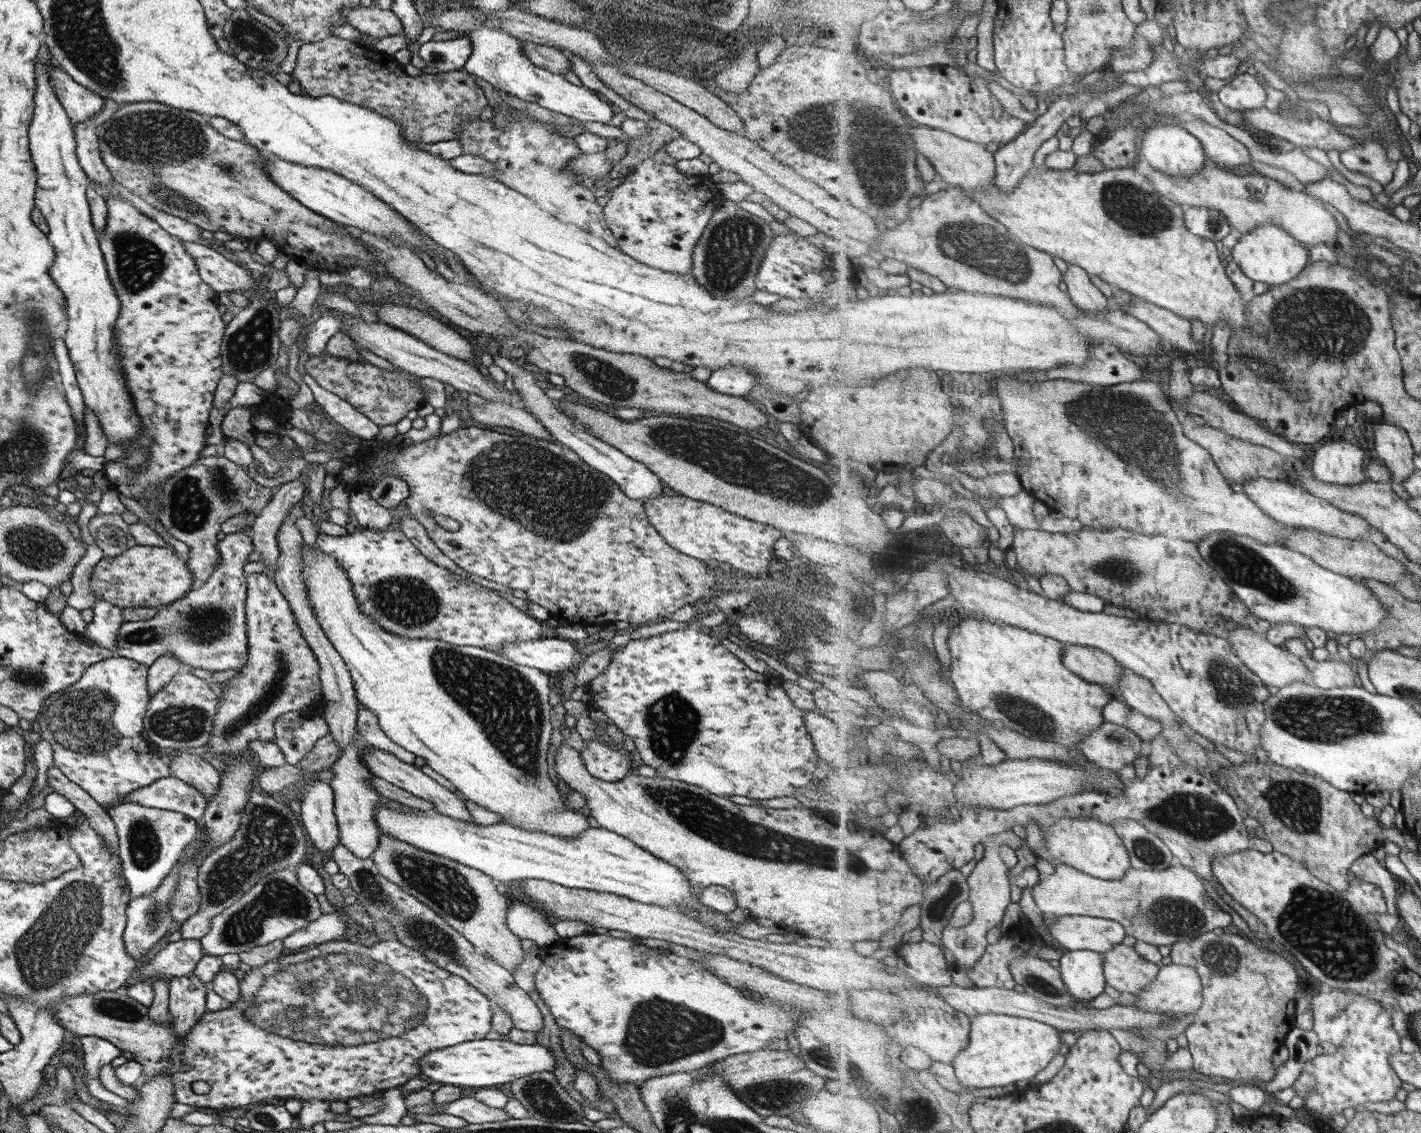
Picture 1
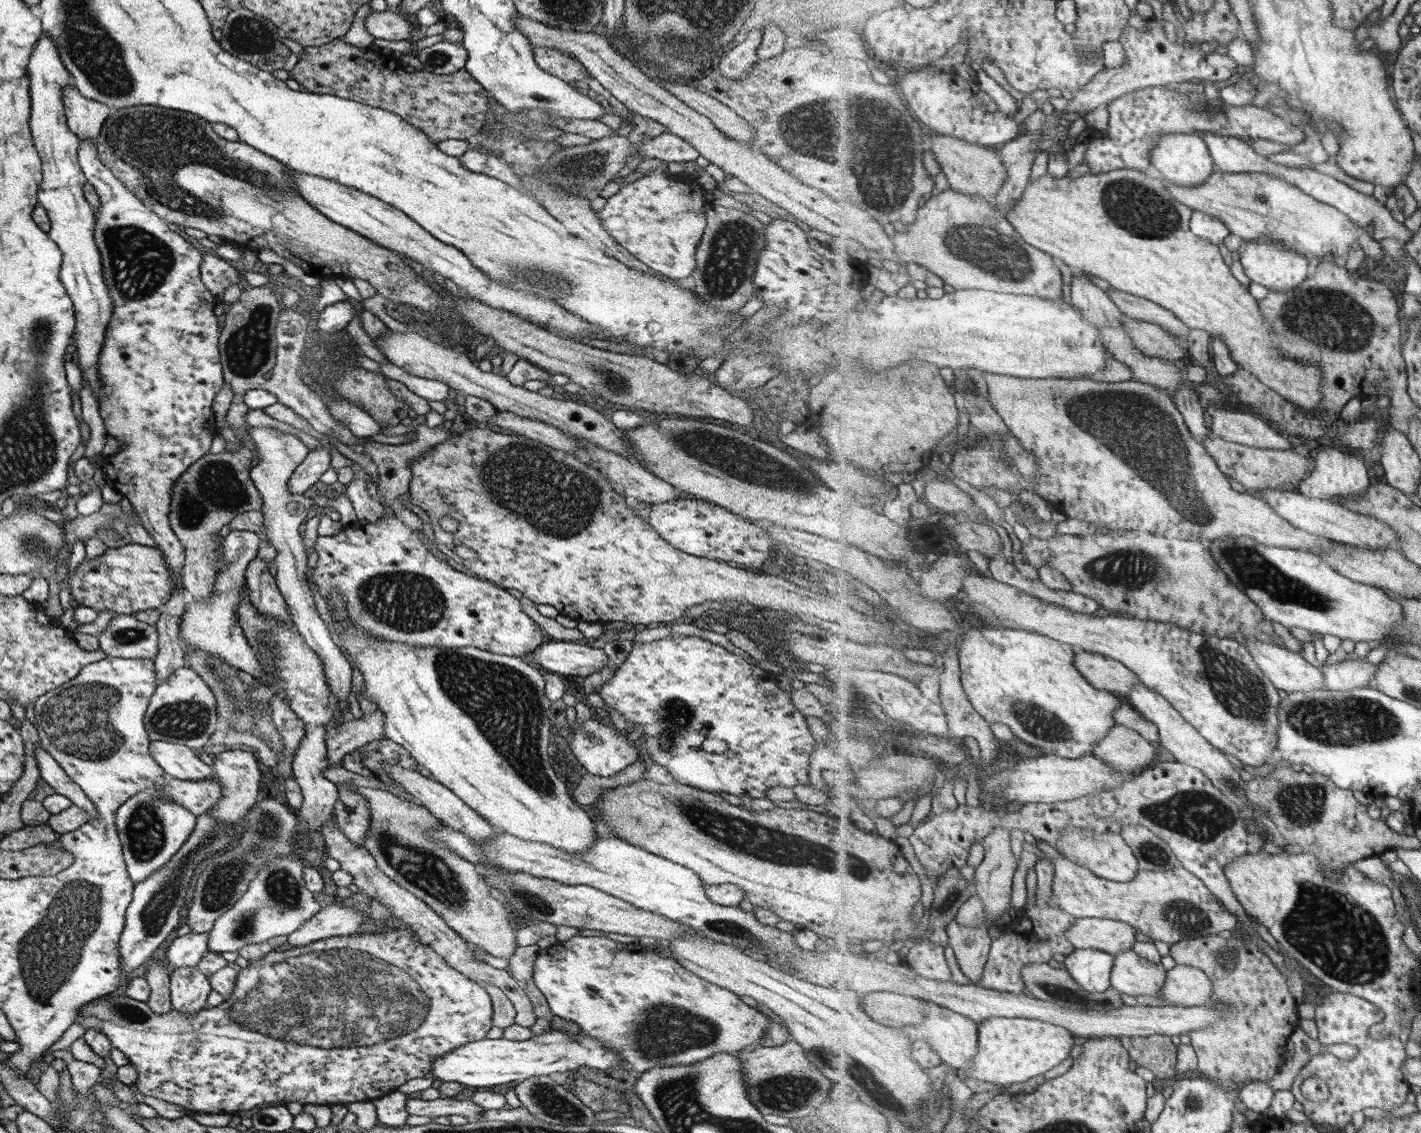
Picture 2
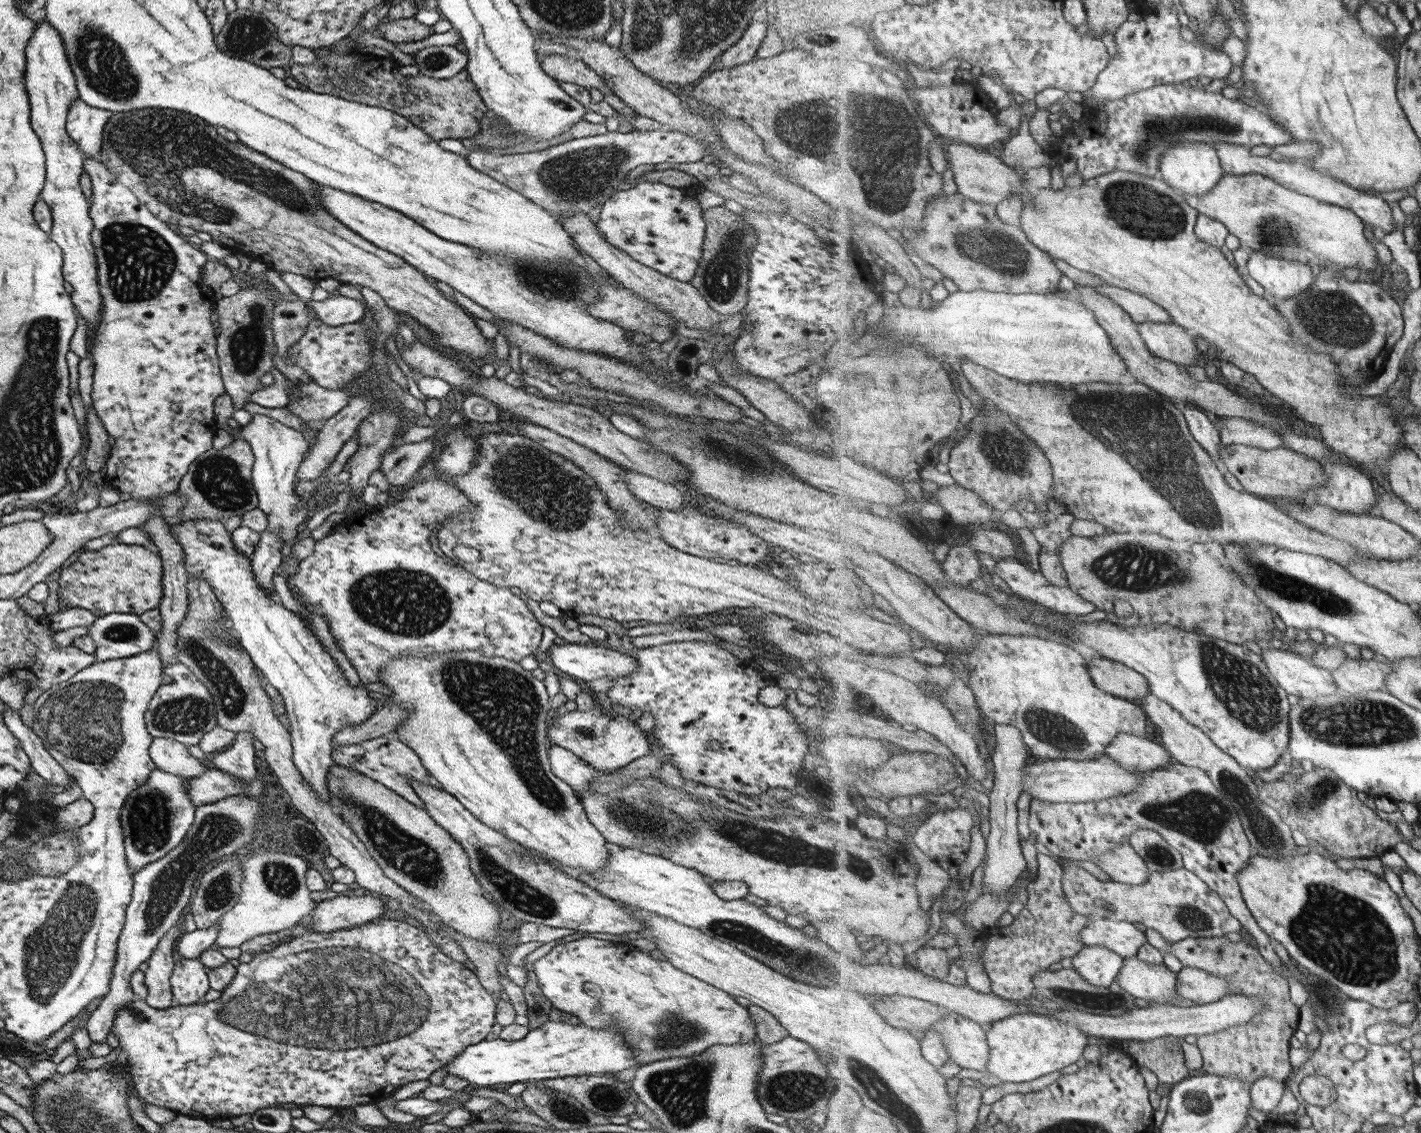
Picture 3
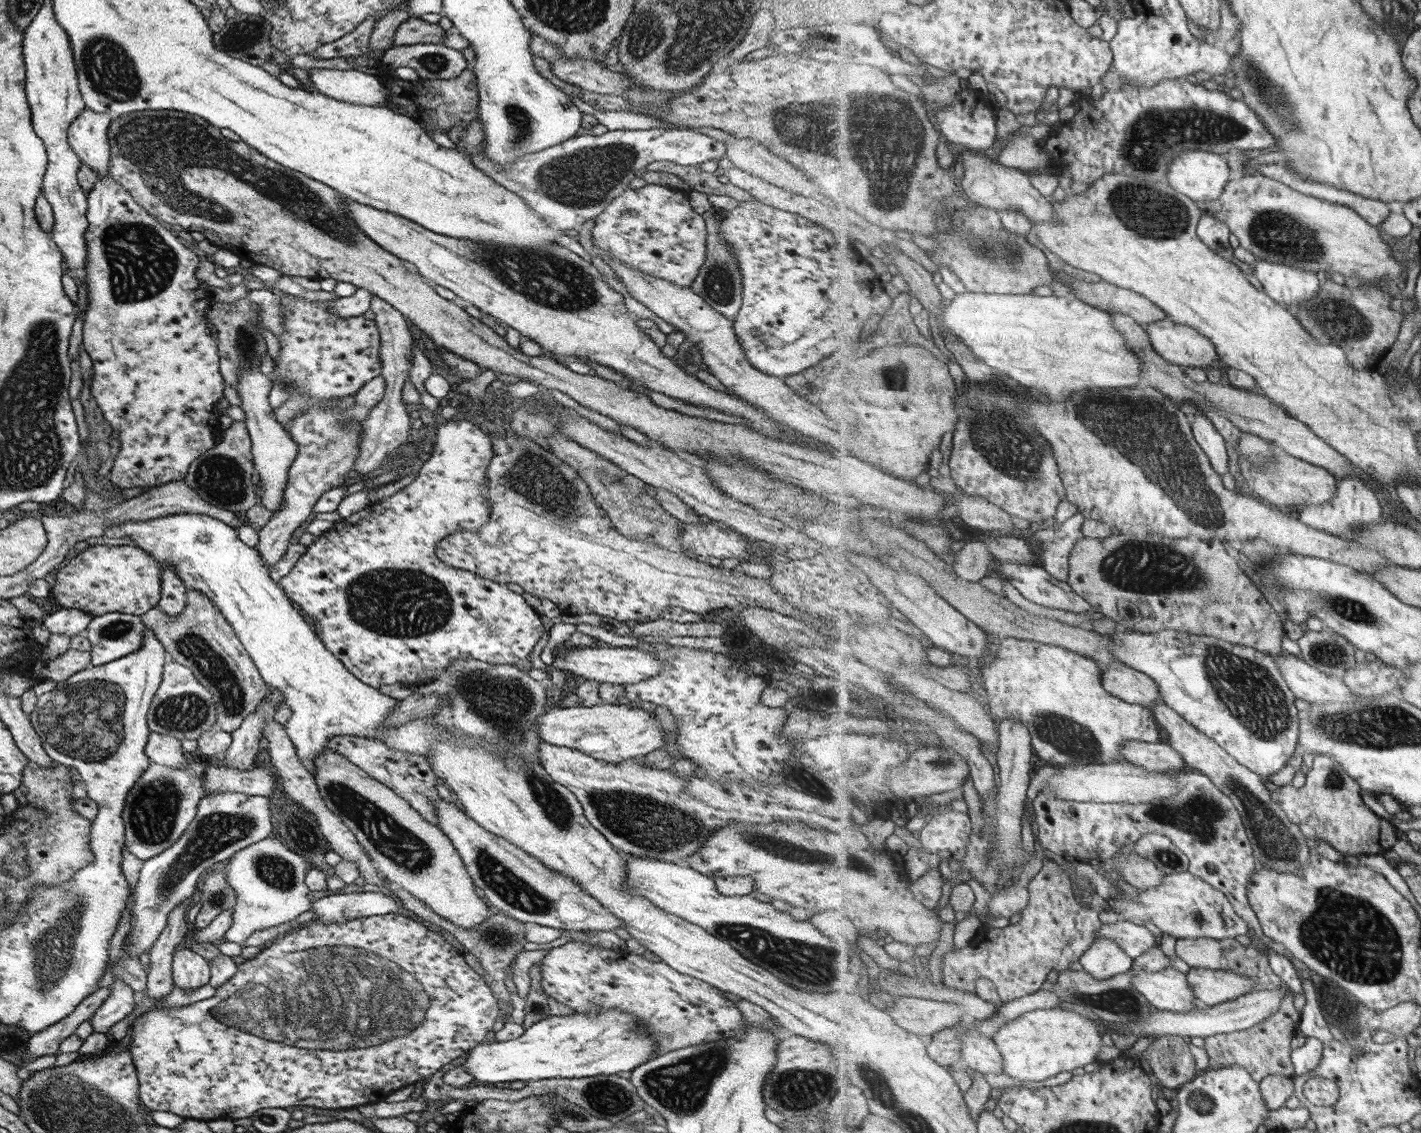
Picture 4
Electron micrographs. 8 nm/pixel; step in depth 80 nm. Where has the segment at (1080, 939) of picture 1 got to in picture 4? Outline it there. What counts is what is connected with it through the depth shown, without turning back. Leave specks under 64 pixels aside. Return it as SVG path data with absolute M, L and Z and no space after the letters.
M1117 920L1115 923L1102 924L1096 940L1110 938L1117 941L1134 959L1145 954L1150 948L1155 948L1157 935L1146 925L1134 924L1131 921Z

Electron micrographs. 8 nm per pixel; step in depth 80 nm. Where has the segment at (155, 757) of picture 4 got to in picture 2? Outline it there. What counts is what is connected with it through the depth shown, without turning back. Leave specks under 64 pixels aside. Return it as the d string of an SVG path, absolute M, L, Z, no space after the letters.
M150 740L148 751L162 772L177 780L192 781L215 777L213 770L199 760L194 750L185 745Z

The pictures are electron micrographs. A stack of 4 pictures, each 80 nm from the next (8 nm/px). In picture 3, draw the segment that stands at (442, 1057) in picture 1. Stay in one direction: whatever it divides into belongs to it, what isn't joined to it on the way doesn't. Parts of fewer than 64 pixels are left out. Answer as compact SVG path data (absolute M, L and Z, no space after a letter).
M562 1020L545 1021L539 1028L529 1030L520 1040L500 1040L489 1037L463 1049L451 1062L444 1064L447 1075L465 1079L468 1084L490 1087L494 1084L513 1084L531 1080L611 1074L635 1066L629 1046L623 1044L615 1028L593 1030L583 1024Z

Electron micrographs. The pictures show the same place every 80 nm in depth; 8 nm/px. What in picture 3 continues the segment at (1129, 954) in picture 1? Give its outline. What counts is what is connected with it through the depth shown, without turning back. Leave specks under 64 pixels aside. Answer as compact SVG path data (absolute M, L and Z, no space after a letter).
M1127 956L1117 984L1135 998L1153 1001L1155 1005L1171 1005L1177 998L1177 972L1164 965L1151 965L1138 956Z

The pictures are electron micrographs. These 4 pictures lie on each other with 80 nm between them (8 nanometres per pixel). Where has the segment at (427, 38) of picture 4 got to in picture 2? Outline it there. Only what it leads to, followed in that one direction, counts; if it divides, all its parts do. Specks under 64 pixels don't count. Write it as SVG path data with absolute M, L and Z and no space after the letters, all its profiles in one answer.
M390 9L388 11L371 11L363 20L363 26L375 39L386 41L405 40L411 35L411 25L401 15Z

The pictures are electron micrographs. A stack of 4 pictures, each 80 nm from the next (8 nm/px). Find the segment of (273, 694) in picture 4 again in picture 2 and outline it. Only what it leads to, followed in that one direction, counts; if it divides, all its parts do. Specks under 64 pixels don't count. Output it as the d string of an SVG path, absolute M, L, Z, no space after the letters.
M241 749L223 751L212 757L212 770L221 785L222 795L216 804L207 811L212 814L212 817L215 817L224 825L230 825L233 823L239 824L241 818L245 816L249 808L255 803L255 798L257 798L259 780L261 780L261 774L257 767L257 760L255 760L253 754L247 751L242 751Z

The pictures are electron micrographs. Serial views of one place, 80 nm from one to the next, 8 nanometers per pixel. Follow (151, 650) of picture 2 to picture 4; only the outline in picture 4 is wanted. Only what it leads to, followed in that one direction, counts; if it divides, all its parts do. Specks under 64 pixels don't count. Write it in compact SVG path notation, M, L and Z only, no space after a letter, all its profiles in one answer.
M108 612L95 616L82 633L90 642L90 664L97 666L140 648L144 626L140 617Z

